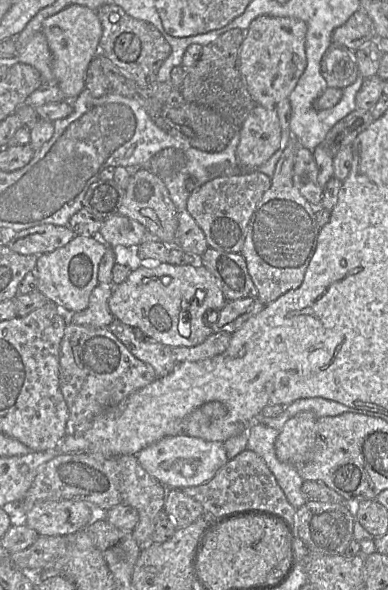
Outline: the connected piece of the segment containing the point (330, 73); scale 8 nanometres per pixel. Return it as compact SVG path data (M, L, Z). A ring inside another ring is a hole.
M332 43L322 57L321 74L331 88L343 90L354 83L359 75L355 51Z

